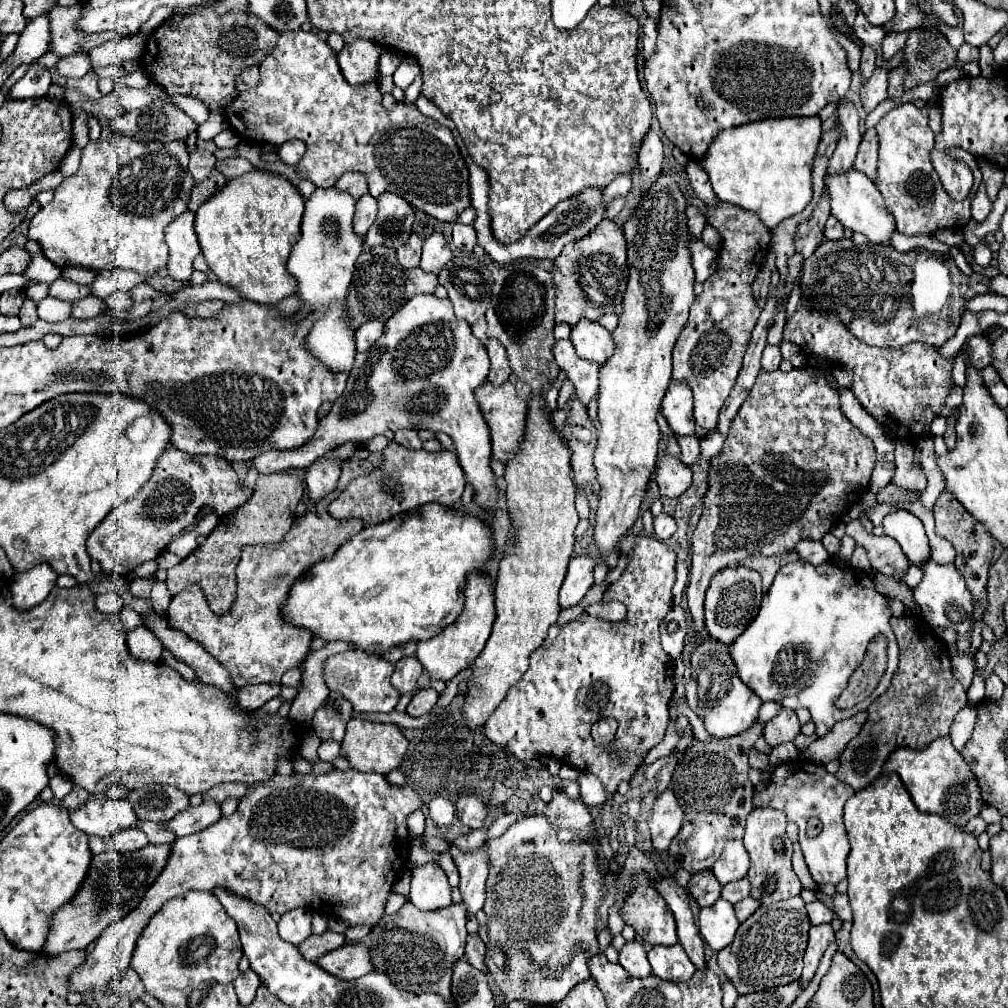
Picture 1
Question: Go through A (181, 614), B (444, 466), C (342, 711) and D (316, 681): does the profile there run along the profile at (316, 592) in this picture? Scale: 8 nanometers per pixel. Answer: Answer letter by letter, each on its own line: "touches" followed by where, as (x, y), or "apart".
A: touches (304, 573)
B: touches (409, 510)
C: apart
D: touches (343, 640)

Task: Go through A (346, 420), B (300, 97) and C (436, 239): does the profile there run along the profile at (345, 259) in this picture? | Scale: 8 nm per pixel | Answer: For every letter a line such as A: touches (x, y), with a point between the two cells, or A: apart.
A: touches (353, 362)
B: touches (325, 187)
C: apart

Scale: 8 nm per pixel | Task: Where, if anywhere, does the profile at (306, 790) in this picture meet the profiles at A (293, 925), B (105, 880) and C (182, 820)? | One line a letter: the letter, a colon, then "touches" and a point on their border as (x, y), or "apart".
A: touches (298, 908)
B: touches (141, 899)
C: touches (199, 830)

